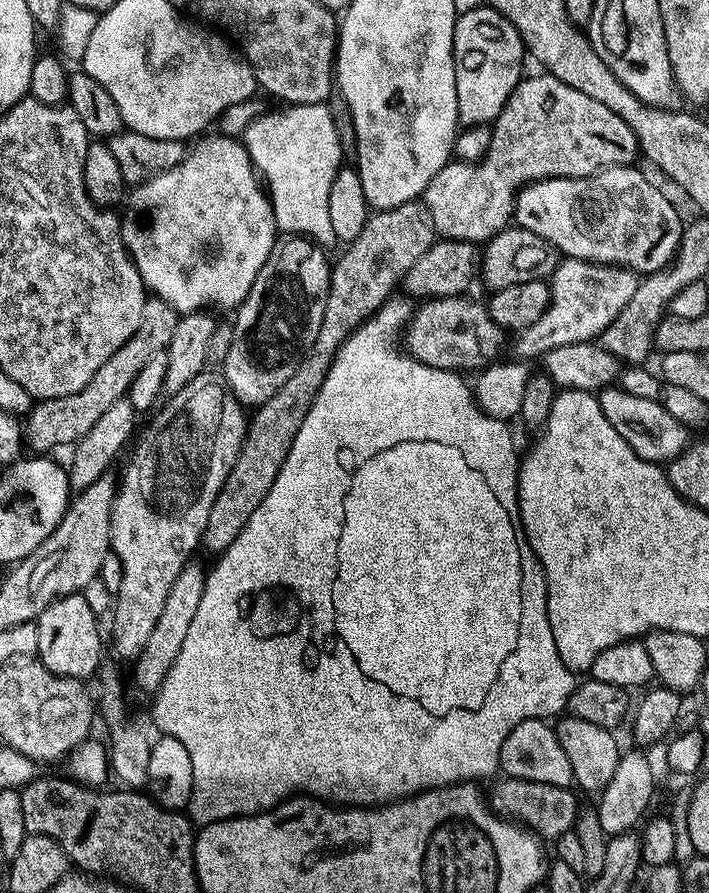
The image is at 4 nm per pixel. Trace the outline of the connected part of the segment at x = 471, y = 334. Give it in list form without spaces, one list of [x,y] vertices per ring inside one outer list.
[[[467,295],[462,296],[438,296],[435,298],[428,298],[423,301],[424,304],[421,308],[417,307],[415,311],[413,311],[412,316],[407,322],[406,327],[402,332],[402,344],[406,349],[407,355],[413,356],[418,362],[422,362],[426,366],[434,366],[435,368],[441,368],[442,370],[446,370],[447,372],[458,372],[461,374],[469,374],[468,372],[475,373],[477,370],[485,369],[490,362],[499,361],[501,359],[502,354],[500,351],[505,351],[506,348],[506,340],[504,344],[504,339],[506,339],[506,333],[503,328],[498,327],[498,325],[490,318],[490,314],[488,313],[487,307],[483,303],[480,304],[476,300],[468,300],[469,297]]]

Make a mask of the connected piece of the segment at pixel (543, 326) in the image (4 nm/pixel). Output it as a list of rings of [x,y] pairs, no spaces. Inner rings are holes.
[[[561,259],[550,277],[552,297],[546,306],[546,314],[534,322],[534,326],[526,326],[526,330],[515,333],[510,344],[510,352],[517,361],[539,361],[548,351],[557,350],[560,346],[574,343],[595,341],[622,314],[626,302],[638,290],[641,277],[617,264],[595,264],[589,260]]]

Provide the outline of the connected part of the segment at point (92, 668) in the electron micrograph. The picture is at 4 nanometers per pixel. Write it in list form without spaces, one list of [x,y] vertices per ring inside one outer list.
[[[83,594],[64,596],[61,600],[55,600],[50,606],[46,606],[46,610],[42,610],[42,614],[34,621],[38,630],[38,663],[46,666],[46,670],[54,674],[81,682],[87,681],[87,676],[95,677],[101,667],[99,664],[102,646],[96,615],[96,612],[90,610],[90,606],[86,606]]]

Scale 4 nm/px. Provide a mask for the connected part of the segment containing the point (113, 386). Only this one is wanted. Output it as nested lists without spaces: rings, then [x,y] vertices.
[[[155,298],[145,299],[142,306],[142,322],[138,322],[138,330],[130,334],[130,338],[106,362],[102,362],[101,368],[94,373],[94,378],[82,386],[74,394],[66,394],[62,398],[50,398],[33,403],[22,424],[22,436],[33,448],[36,454],[52,454],[55,448],[75,446],[82,437],[93,429],[98,418],[109,410],[114,402],[127,397],[134,378],[138,378],[138,370],[154,358],[154,354],[164,352],[167,349],[170,337],[174,335],[174,326],[178,319],[178,313],[166,302]]]

